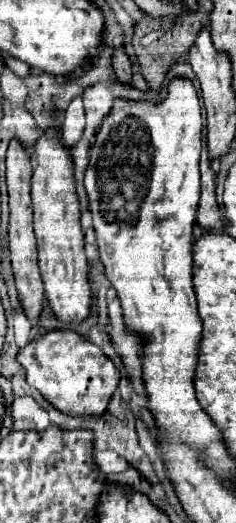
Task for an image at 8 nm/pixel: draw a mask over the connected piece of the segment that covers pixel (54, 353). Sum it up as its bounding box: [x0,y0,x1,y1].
[18,329,120,415]

